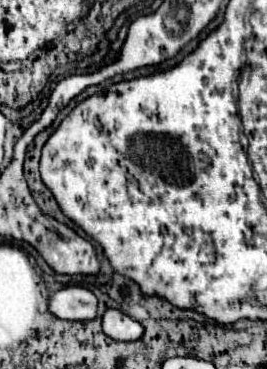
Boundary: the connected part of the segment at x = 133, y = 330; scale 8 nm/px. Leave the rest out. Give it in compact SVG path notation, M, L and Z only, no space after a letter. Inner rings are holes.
M108 309L102 315L102 331L114 341L136 341L142 337L142 325L118 309Z

